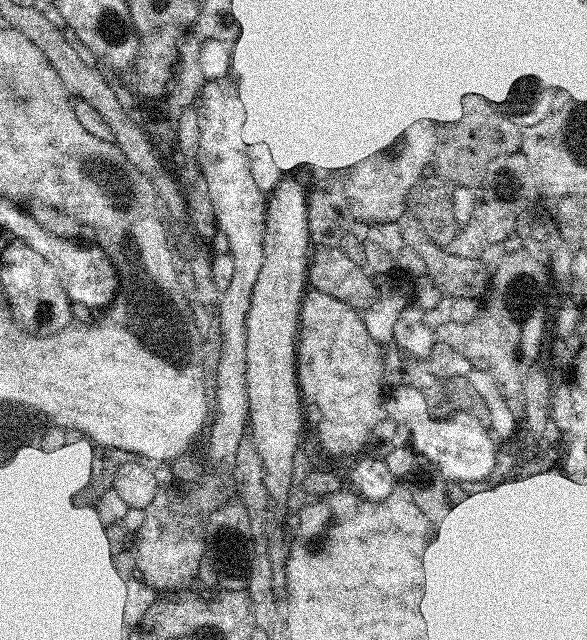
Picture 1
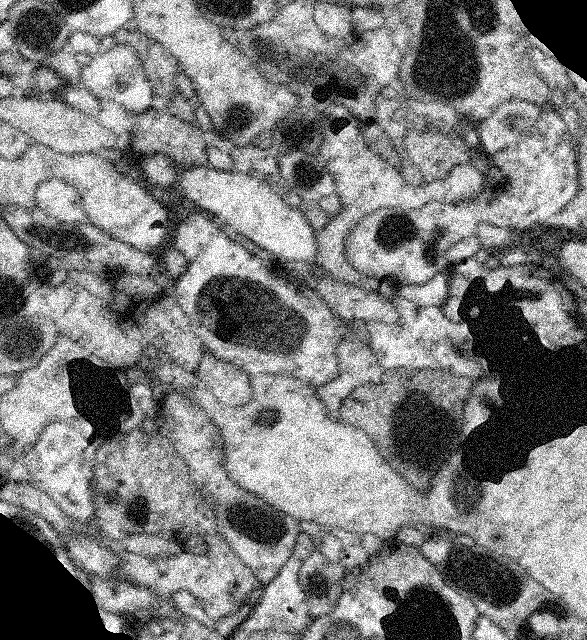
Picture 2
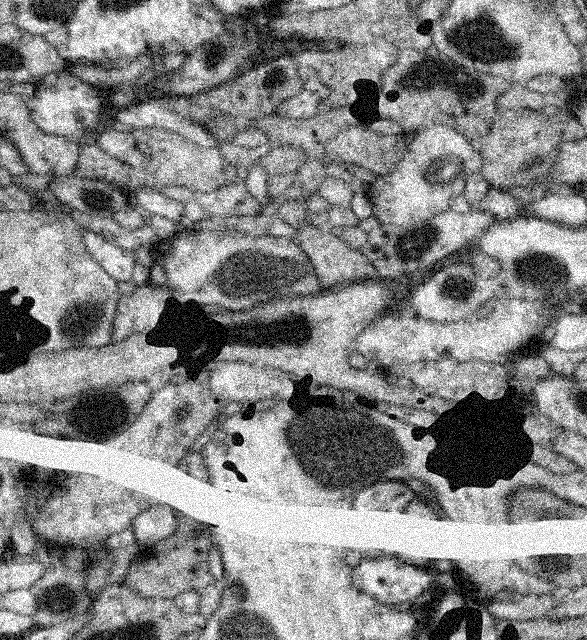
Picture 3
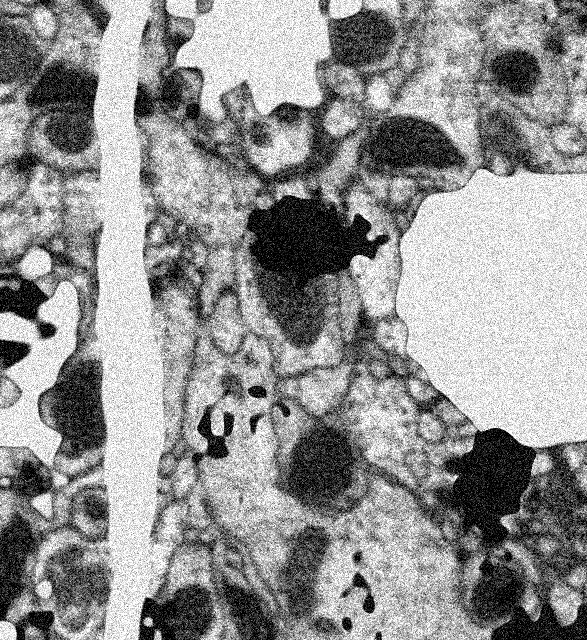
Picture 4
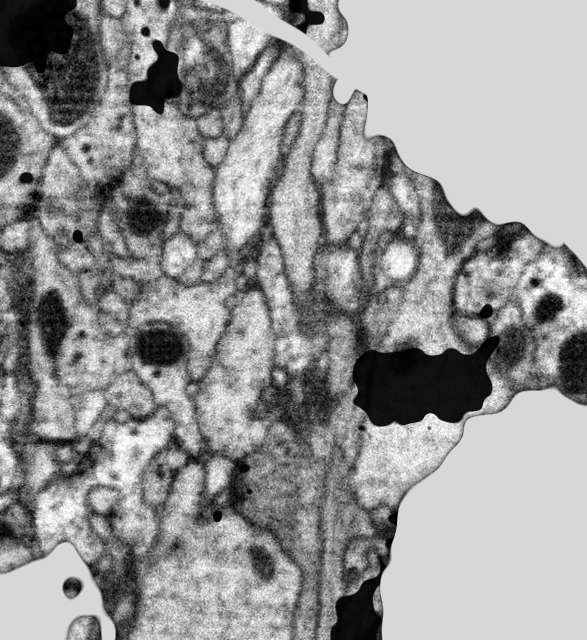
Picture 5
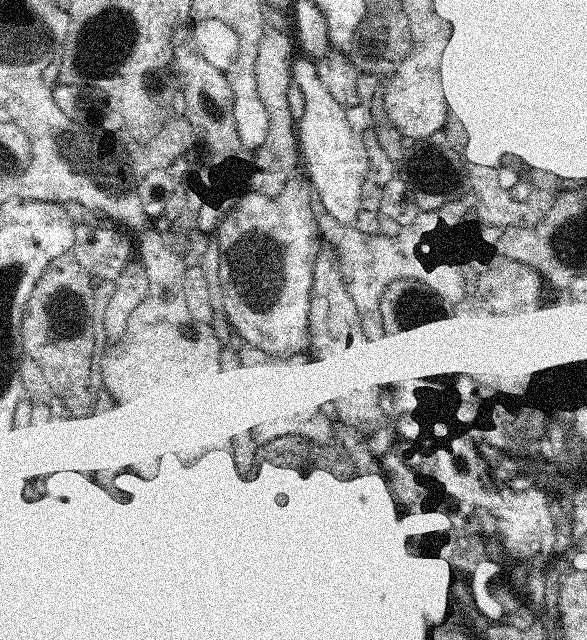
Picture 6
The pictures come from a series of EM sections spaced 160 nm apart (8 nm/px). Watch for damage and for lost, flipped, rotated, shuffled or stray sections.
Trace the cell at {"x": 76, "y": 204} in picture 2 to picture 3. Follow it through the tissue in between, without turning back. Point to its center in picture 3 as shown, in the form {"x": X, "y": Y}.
{"x": 572, "y": 330}

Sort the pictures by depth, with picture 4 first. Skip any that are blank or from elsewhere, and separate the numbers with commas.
4, 2, 6, 5, 1, 3

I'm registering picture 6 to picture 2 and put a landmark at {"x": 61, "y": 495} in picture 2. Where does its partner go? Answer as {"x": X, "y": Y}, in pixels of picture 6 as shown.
{"x": 4, "y": 245}

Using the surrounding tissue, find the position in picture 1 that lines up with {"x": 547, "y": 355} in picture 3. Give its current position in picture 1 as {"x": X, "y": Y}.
{"x": 190, "y": 85}

